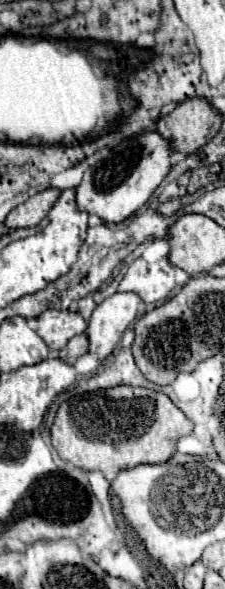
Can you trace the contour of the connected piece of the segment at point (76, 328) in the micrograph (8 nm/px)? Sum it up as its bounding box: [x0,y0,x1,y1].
[37,310,87,352]

